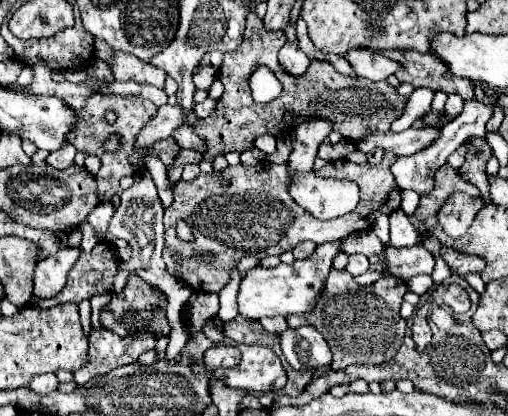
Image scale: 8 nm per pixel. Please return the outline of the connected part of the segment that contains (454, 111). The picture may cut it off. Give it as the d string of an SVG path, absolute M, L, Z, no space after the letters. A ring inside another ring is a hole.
M449 96L447 104L445 104L445 110L443 110L445 112L445 120L441 124L435 124L435 128L441 130L449 120L457 118L461 114L461 108L463 108L463 98L461 96Z

